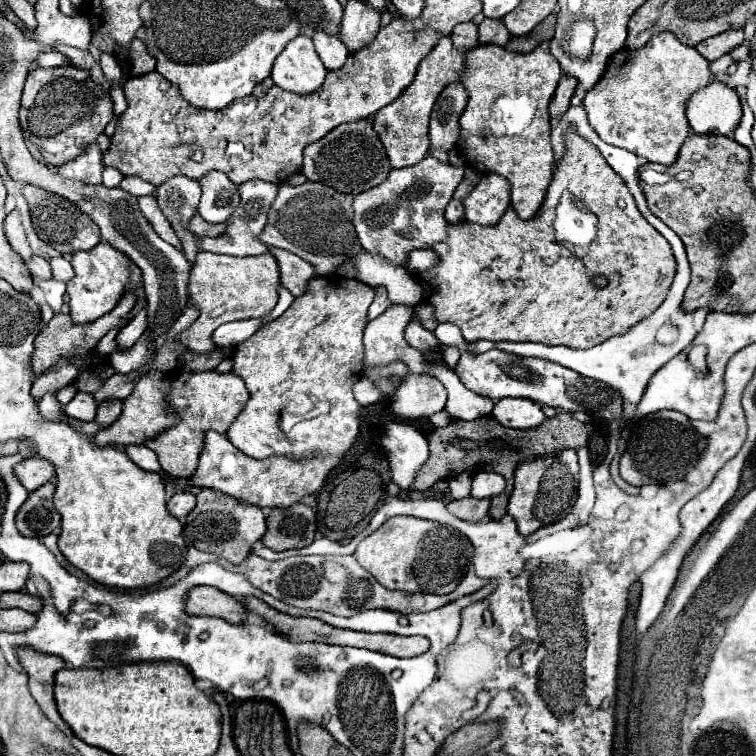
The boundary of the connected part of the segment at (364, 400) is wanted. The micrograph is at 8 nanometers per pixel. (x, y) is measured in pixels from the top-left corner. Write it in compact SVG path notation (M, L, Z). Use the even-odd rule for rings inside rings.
M360 378L356 384L354 384L354 396L356 400L362 404L362 406L370 406L374 402L378 402L382 398L382 392L378 392L378 386L372 384L370 380L366 378Z

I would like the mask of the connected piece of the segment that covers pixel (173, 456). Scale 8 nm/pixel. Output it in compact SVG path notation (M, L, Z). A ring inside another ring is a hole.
M214 370L196 372L196 374L178 372L176 382L174 382L174 392L168 396L168 400L182 418L172 430L164 430L160 436L148 440L146 446L156 452L158 462L166 474L188 478L196 470L198 454L204 446L204 434L208 430L226 434L230 424L242 412L246 398L248 398L248 390L244 388L244 382L238 376L234 376L232 372L228 372L228 374L218 374ZM188 388L190 388L190 392L188 392Z

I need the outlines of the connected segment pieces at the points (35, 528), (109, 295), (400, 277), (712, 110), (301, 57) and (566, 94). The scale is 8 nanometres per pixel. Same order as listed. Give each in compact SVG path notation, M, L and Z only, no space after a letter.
M46 482L38 490L30 492L30 496L16 514L16 526L20 534L24 536L34 534L36 538L42 538L60 526L60 514L52 504L54 488L56 486L52 482Z
M104 240L88 252L74 252L72 268L76 276L68 282L68 304L74 324L88 324L108 314L124 294L132 272L130 260Z
M362 250L362 254L352 258L356 264L356 280L372 286L384 286L388 290L388 300L392 304L408 304L416 306L422 302L422 286L408 274L402 266L392 266L380 256L370 256Z
M710 82L686 102L686 118L696 134L732 136L742 116L740 98L724 82Z
M300 34L286 44L286 48L276 56L272 66L272 80L276 86L308 94L322 86L328 70L318 58L312 38Z
M562 76L558 82L558 88L554 92L554 98L550 102L550 116L558 116L568 110L568 104L570 104L574 90L576 90L574 80L570 80L570 76Z

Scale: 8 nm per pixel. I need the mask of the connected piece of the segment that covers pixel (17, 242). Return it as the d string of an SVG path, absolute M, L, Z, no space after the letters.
M14 210L8 214L8 218L16 218L16 222L6 222L6 236L8 236L8 242L12 244L12 248L24 258L28 260L32 256L32 250L30 250L30 244L26 240L26 234L24 234L24 228L22 228L22 218L20 218L20 212Z

